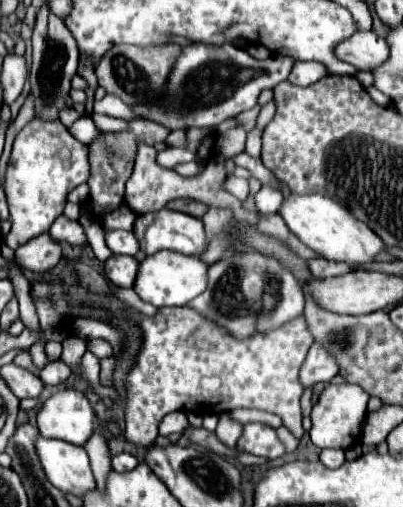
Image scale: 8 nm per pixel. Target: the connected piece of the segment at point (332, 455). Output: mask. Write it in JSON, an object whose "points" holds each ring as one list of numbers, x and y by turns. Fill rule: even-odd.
{"points":[[324,449,320,453,320,461,328,467,328,469,336,469,344,463,344,451,342,449]]}

